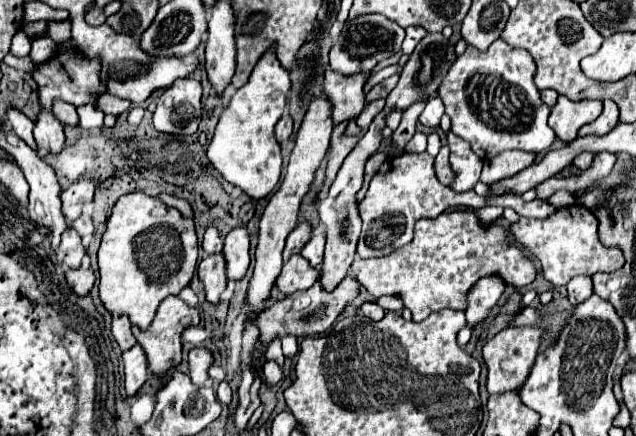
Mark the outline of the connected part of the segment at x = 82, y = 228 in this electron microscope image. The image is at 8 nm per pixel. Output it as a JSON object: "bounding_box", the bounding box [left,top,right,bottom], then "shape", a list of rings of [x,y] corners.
{"bounding_box":[71,216,93,238],"shape":[[[79,216],[75,222],[71,222],[71,228],[73,230],[77,230],[77,234],[81,236],[81,238],[91,238],[93,236],[93,224],[91,224],[91,218],[89,216]]]}

